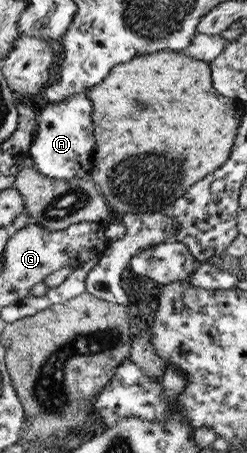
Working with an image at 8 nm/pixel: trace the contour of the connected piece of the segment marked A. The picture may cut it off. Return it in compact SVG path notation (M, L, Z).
M84 92L73 94L71 98L60 103L50 102L41 110L35 138L29 150L34 169L40 175L64 181L82 179L91 175L94 166L92 162L94 126L90 116L92 116L92 102Z

